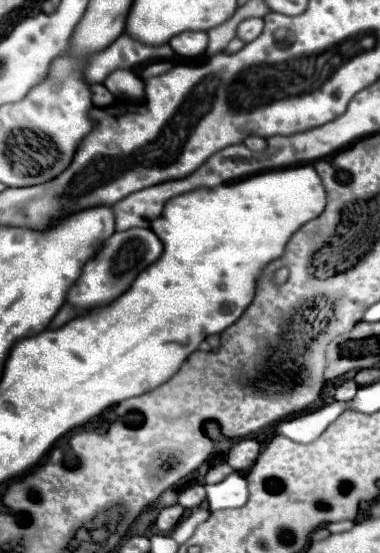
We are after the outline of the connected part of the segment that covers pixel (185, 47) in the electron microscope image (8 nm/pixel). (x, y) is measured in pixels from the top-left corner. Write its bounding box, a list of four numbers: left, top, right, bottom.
[170,31,208,57]

